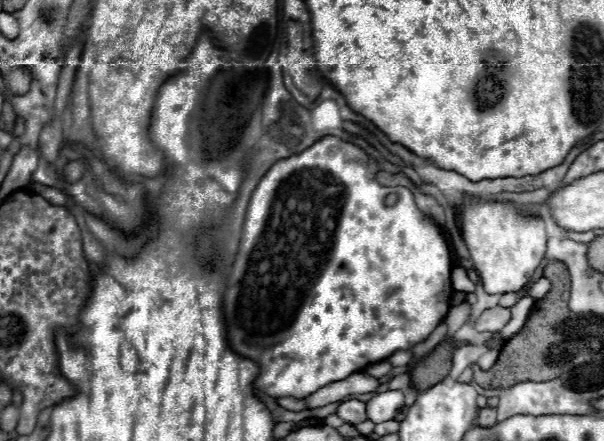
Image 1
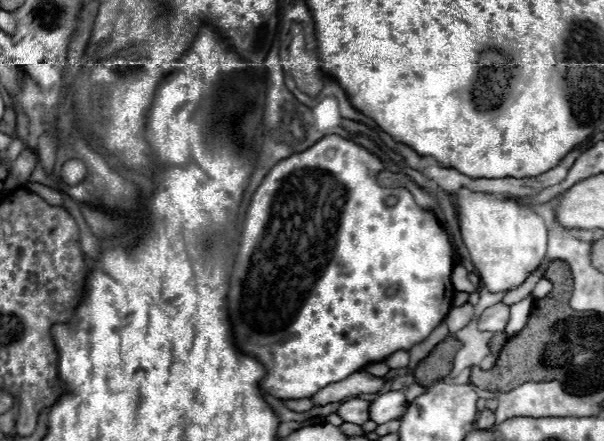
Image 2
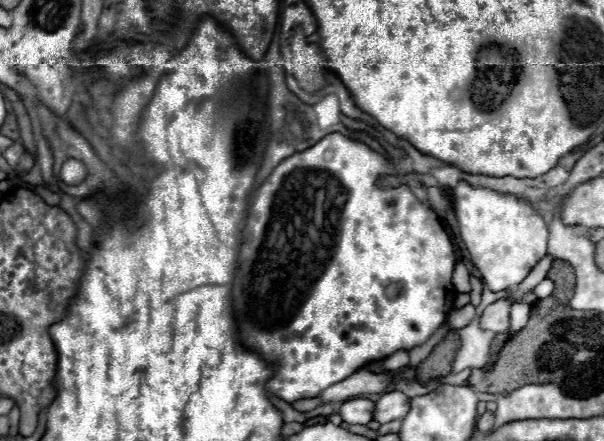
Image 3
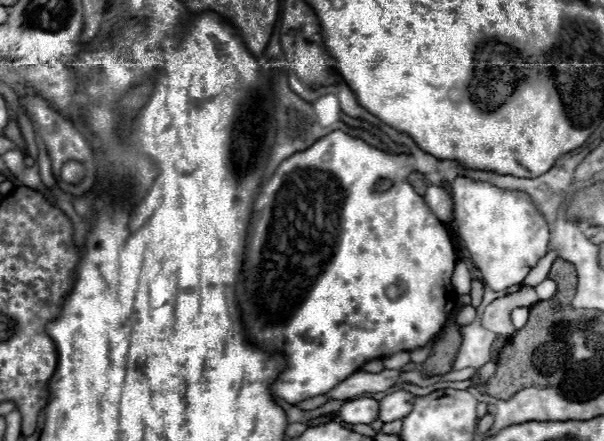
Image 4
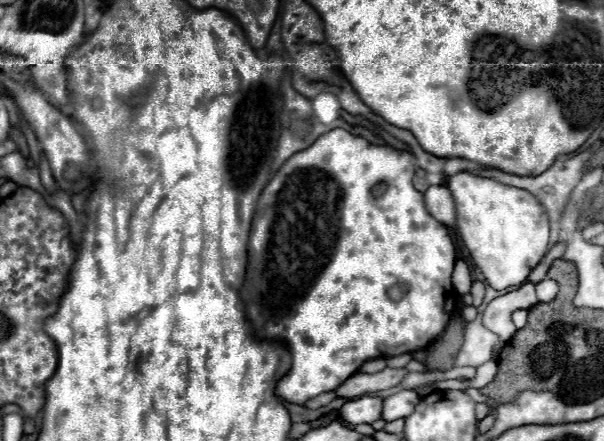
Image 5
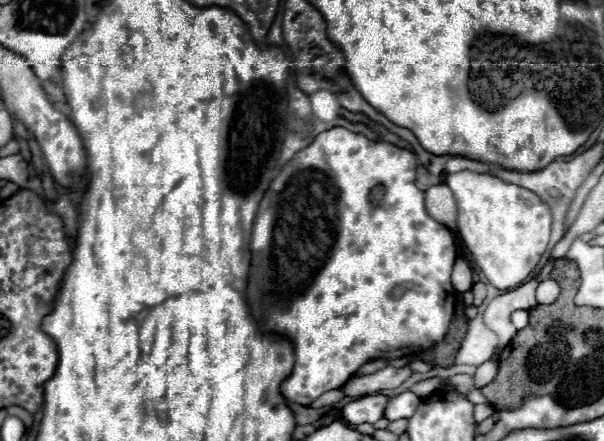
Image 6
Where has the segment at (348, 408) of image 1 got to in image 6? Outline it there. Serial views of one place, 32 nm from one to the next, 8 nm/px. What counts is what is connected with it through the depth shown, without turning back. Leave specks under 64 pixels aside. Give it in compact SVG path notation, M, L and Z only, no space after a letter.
M364 396L360 400L354 400L342 408L342 418L350 424L374 424L380 418L384 418L388 398L386 396Z

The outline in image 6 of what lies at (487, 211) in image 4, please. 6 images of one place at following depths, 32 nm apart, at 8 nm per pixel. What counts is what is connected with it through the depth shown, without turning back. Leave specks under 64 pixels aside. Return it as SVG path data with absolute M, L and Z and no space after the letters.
M462 170L448 174L444 184L452 190L458 210L456 230L488 282L498 288L522 284L548 248L552 216L548 206L530 190L506 184L490 174Z

